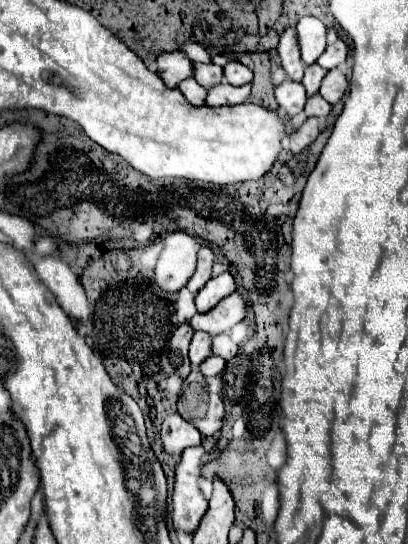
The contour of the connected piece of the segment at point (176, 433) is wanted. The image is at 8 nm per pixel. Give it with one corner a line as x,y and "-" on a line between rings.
180,414
166,416
162,424
162,442
168,454
180,454
188,446
198,446
200,438
200,432
196,432

